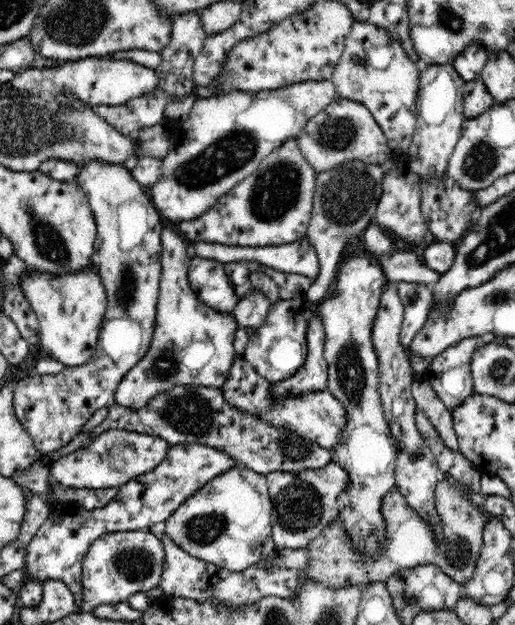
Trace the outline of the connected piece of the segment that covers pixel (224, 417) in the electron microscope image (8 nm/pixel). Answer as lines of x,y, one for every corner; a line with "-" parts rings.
176,386
170,391
158,394
143,408
124,407
119,408
117,412
115,402
111,402
107,406
107,411
106,418
97,427
89,432
75,434
59,450
48,453
50,460
57,460
79,448
85,448
102,432
119,429
159,436
170,445
191,443
215,448
229,455
236,466
251,469
262,475
275,471
297,473
305,469
323,468
327,462
331,461
329,449
321,447
319,443
303,439
291,431
285,431
283,427
259,423
255,417
243,411
235,411
235,407
227,405
221,391
216,388

